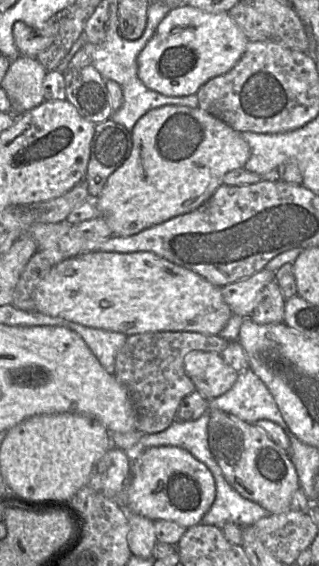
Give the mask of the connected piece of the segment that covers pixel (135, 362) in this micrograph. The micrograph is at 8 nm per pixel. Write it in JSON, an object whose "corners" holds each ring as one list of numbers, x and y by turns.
{"corners":[[153,332,128,336,126,343,117,352,114,376,128,391,132,400,137,430,157,433,169,427,184,397,195,386,184,370,184,358,192,351,222,353,230,341,218,335,198,332]]}

